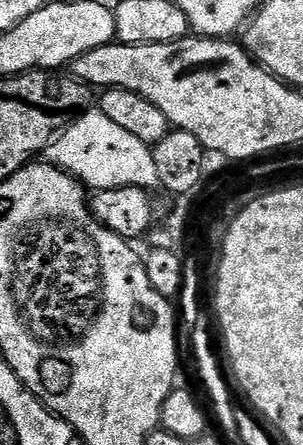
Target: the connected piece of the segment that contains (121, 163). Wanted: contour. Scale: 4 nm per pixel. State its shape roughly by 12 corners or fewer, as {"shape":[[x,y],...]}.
{"shape":[[98,108],[52,139],[92,192],[161,189],[152,147]]}

